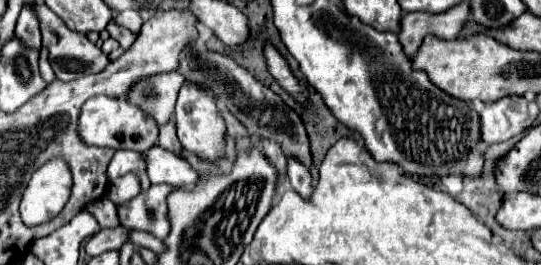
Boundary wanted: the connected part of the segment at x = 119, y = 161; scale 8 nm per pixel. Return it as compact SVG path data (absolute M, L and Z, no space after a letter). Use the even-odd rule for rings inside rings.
M119 150L119 152L115 152L113 160L109 162L107 178L113 180L113 178L123 176L123 174L127 174L127 172L139 174L141 190L143 190L143 192L149 190L151 184L149 184L149 178L147 178L147 174L145 174L145 162L143 162L141 154L129 152L129 150Z

